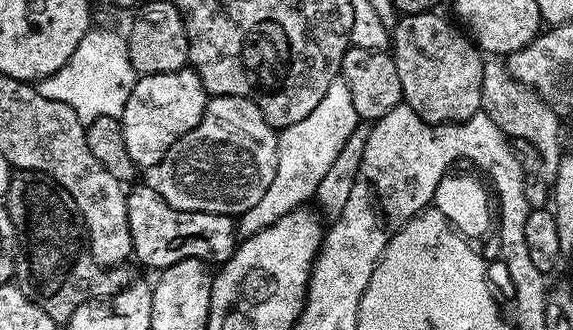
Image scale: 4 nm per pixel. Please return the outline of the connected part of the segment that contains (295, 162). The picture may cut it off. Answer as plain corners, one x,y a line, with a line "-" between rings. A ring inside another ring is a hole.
337,80
329,84
329,92
321,96
321,104
305,116
305,120
297,120
297,124
289,124
284,130
278,131
279,143
277,144
277,176
273,176
273,184
269,184
269,192
261,196
261,200
253,208
249,208
237,218
237,230
243,238
253,236
269,224
281,220
289,212
306,207
307,202
319,190
319,185
327,178
327,173
335,166
335,161
339,158
339,153
347,146
347,141
355,134
355,129
361,125
361,119
357,108
353,108
353,96
349,96
349,88
342,80

